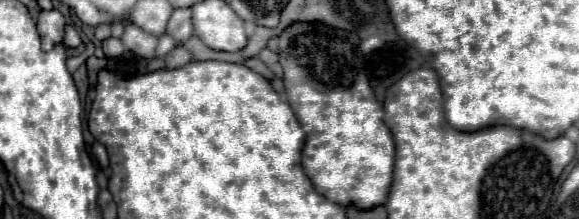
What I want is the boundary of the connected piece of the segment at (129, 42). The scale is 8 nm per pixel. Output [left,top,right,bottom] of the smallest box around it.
[121,23,157,59]

